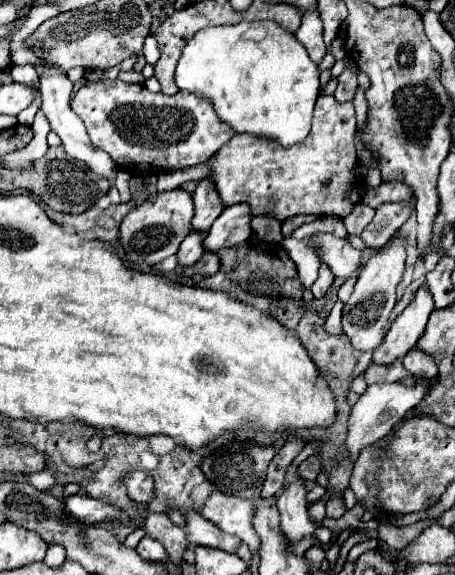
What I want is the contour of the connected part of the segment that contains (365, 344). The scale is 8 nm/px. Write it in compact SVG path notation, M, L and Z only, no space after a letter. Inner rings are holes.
M391 238L387 248L373 254L369 262L361 268L355 290L343 308L343 332L347 334L351 346L357 352L373 352L389 332L391 328L389 316L397 302L395 288L401 280L403 270L405 270L405 240L401 238Z

